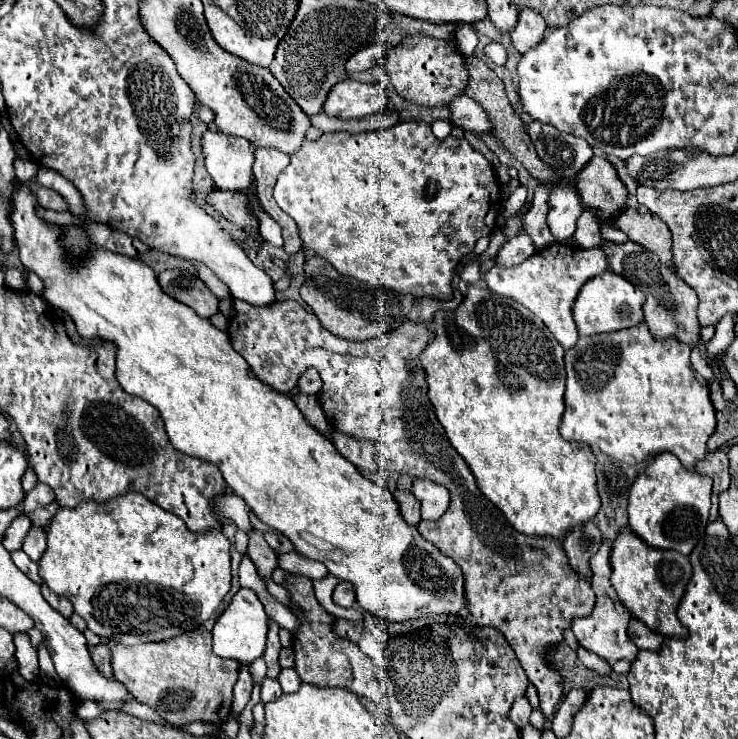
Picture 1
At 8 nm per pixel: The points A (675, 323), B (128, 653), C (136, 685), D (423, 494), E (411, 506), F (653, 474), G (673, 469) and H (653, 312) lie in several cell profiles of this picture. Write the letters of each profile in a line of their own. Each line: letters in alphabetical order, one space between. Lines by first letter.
A H
B C
D
E
F G

